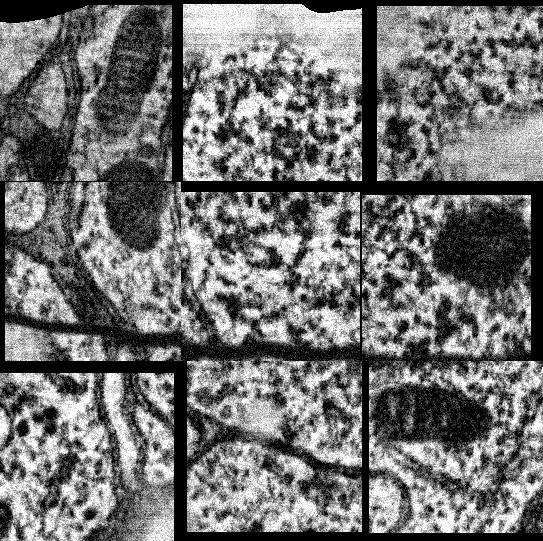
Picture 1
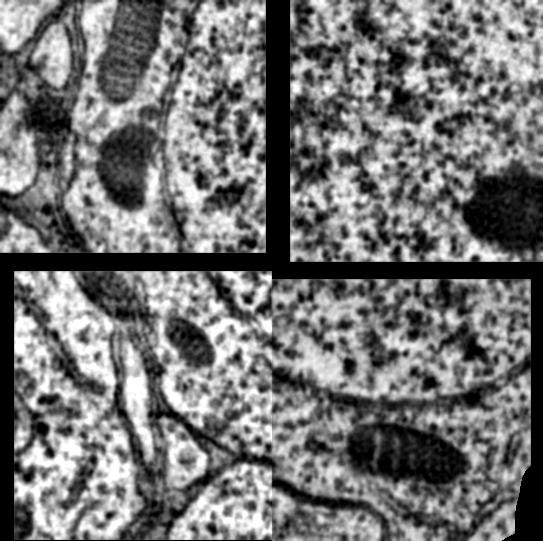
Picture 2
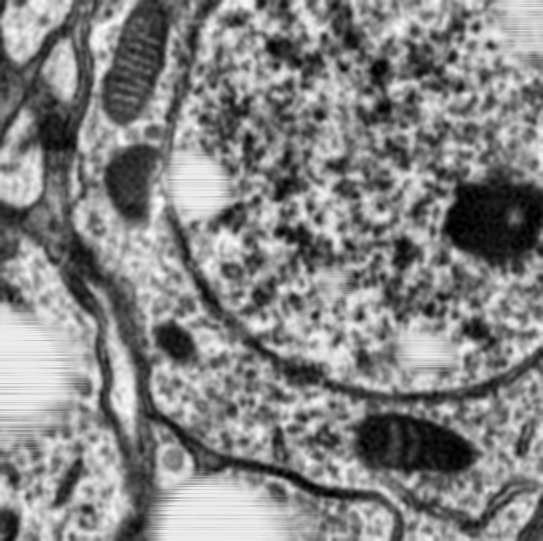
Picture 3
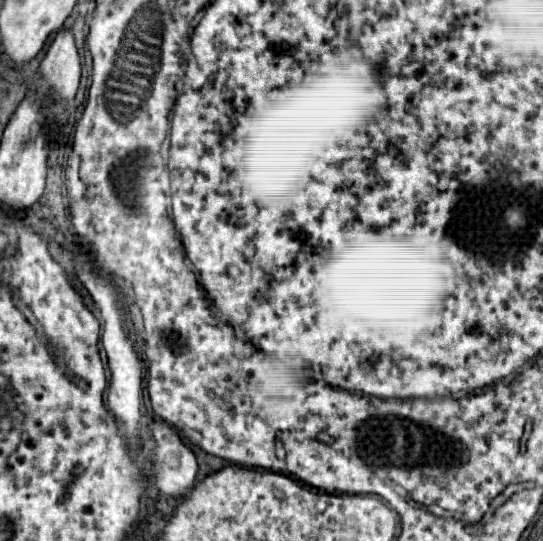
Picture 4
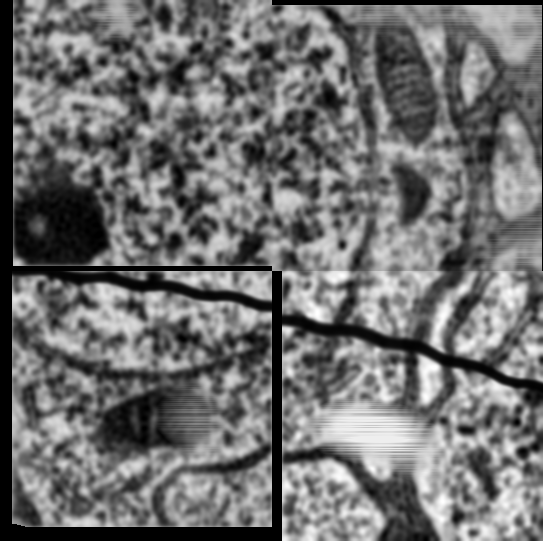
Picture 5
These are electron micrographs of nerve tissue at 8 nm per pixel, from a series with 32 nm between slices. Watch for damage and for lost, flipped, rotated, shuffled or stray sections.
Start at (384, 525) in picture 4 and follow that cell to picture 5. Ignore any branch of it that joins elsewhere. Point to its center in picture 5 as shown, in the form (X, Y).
(317, 505)

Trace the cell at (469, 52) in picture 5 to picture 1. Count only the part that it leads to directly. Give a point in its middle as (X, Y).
(46, 101)

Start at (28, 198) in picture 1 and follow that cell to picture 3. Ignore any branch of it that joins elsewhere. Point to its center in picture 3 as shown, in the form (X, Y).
(17, 177)

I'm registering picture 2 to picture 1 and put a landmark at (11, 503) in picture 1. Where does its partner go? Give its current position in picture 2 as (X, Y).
(32, 504)

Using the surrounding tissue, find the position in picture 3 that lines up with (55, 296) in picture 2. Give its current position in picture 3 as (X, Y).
(41, 297)

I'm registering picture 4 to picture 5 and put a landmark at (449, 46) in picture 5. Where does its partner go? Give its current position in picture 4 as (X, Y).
(90, 36)

